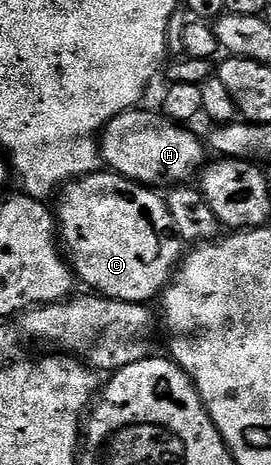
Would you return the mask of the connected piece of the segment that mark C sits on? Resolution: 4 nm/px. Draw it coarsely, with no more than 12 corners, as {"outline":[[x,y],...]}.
{"outline":[[108,170],[55,208],[86,289],[148,305],[183,259],[160,191]]}

